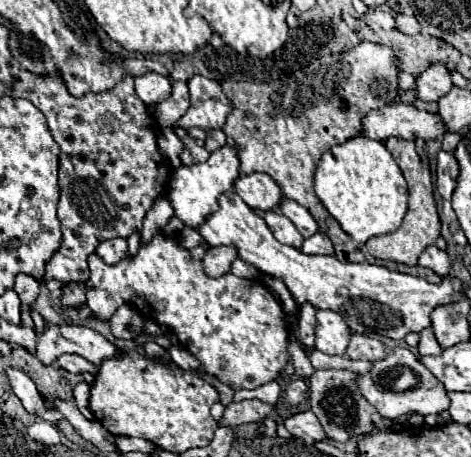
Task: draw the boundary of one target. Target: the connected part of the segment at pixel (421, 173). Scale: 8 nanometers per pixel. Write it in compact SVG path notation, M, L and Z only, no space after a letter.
M388 138L386 140L386 148L392 152L394 160L398 162L406 182L408 182L408 212L400 224L398 230L384 234L384 236L374 236L366 242L368 252L374 258L382 258L382 260L394 260L394 262L402 262L408 266L416 266L418 264L418 256L424 252L424 248L432 246L436 242L436 238L440 236L440 218L438 218L438 208L434 202L434 190L432 190L432 176L430 176L430 168L422 162L422 158L418 156L418 148L412 140L402 140L402 138Z

